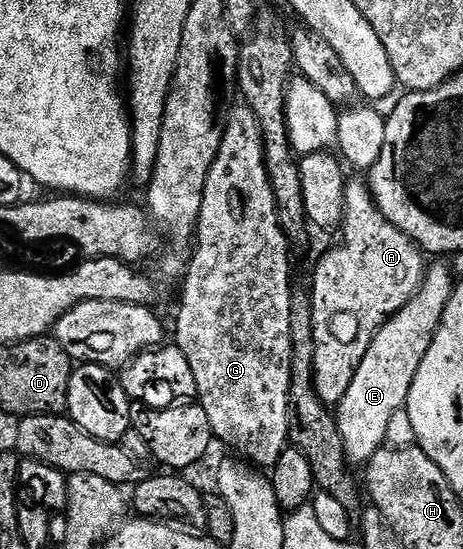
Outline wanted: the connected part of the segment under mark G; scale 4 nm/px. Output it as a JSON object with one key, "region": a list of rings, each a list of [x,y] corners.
{"region":[[[231,105],[225,115],[222,143],[204,184],[196,245],[180,282],[182,303],[174,322],[173,341],[191,366],[197,388],[196,402],[207,413],[215,439],[232,448],[246,450],[244,456],[250,464],[268,470],[289,445],[290,252],[286,248],[288,239],[278,219],[276,196],[266,171],[262,129],[250,106],[237,105]]]}

